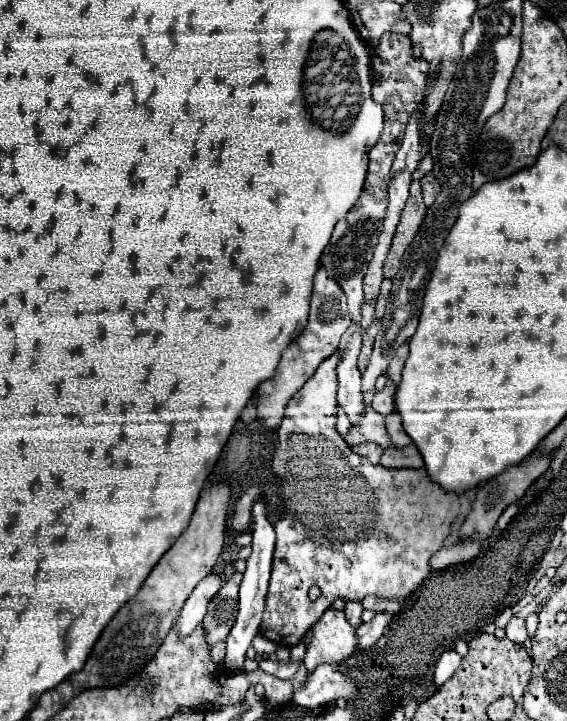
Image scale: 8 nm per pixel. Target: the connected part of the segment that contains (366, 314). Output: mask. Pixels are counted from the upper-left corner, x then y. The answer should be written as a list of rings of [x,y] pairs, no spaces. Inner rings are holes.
[[[363,303],[363,307],[361,307],[361,327],[363,329],[367,329],[369,325],[371,325],[371,321],[373,321],[373,315],[375,315],[375,303]]]

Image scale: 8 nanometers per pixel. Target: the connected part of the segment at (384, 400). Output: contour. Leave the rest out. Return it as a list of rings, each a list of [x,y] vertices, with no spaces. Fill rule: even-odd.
[[[387,381],[387,387],[383,391],[379,391],[379,393],[375,393],[371,407],[381,415],[389,415],[393,411],[393,393],[395,393],[393,383]]]

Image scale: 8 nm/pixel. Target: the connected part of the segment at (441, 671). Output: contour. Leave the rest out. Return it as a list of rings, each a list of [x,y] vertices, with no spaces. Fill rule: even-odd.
[[[445,651],[435,667],[433,685],[441,687],[449,677],[453,677],[453,673],[459,669],[459,665],[461,665],[461,655],[457,655],[455,651]]]

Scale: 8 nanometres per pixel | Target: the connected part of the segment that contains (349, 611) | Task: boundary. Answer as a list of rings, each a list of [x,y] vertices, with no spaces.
[[[345,601],[345,607],[343,607],[345,615],[347,615],[347,621],[355,627],[361,625],[361,613],[363,613],[363,605],[359,601]]]

